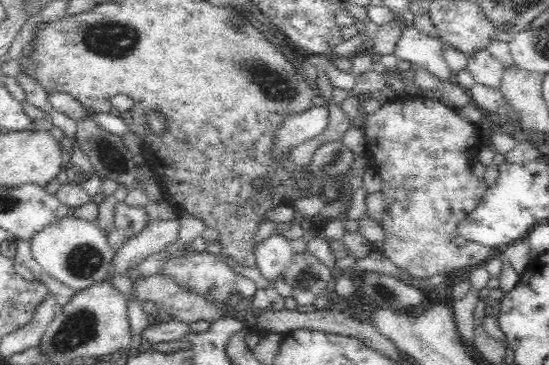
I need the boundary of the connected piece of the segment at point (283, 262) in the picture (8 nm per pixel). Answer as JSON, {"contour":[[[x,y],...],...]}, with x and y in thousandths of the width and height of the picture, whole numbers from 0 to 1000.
{"contour":[[[512,641],[494,644],[466,666],[466,732],[490,770],[499,770],[503,756],[525,740],[534,696],[528,682],[528,658]]]}

